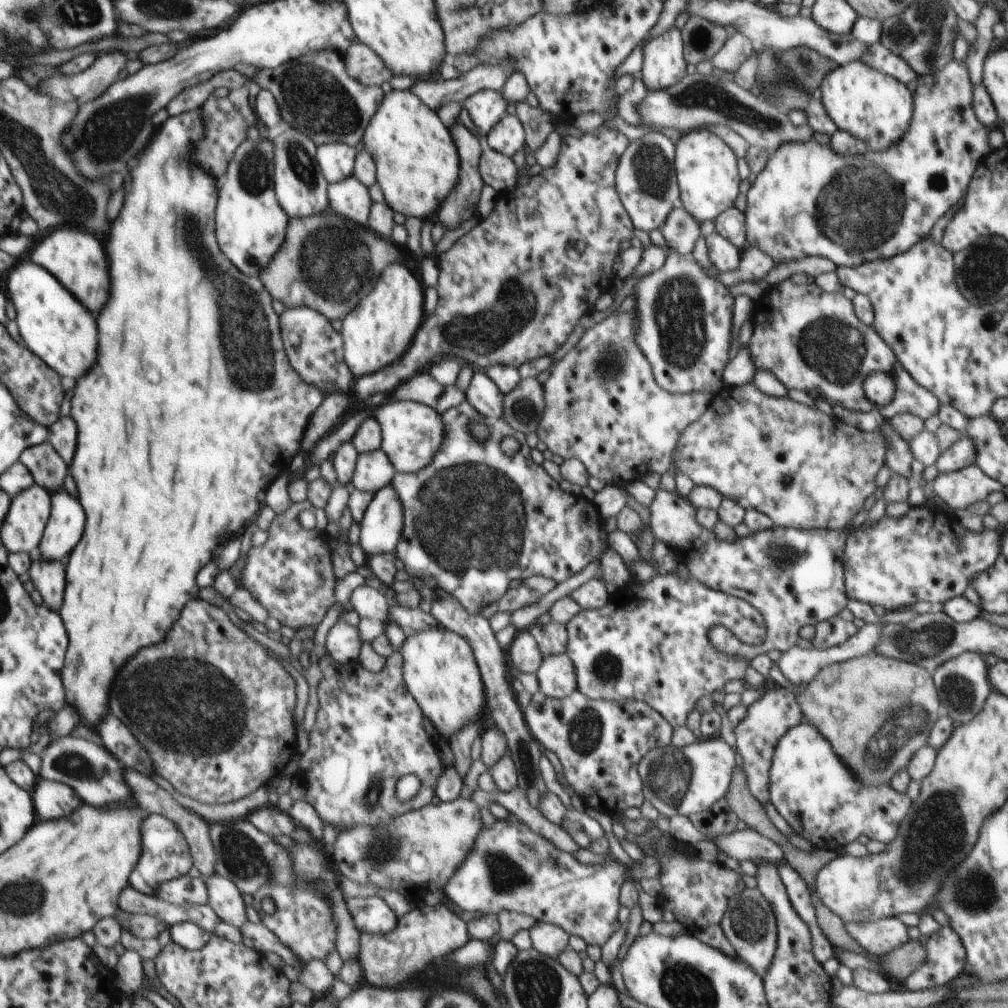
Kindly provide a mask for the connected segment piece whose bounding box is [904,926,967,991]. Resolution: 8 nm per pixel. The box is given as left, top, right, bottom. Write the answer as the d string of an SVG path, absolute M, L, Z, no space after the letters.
M952 927L932 933L925 945L926 962L905 978L909 991L923 991L953 981L965 970L966 949Z

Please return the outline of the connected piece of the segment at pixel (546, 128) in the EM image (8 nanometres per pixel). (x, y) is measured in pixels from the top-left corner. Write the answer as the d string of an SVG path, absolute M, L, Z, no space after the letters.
M527 102L518 103L517 117L523 124L525 148L536 152L545 142L547 136L555 129L557 119L541 107L534 108Z

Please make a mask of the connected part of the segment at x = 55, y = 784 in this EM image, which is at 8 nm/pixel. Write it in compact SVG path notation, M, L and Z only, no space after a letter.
M39 778L33 790L32 798L35 800L36 810L40 810L42 820L56 820L70 816L78 808L78 796L70 786L62 786L58 781L49 781L48 779Z

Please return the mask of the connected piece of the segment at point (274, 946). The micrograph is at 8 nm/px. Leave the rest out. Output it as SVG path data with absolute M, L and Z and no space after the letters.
M248 922L240 929L244 937L243 943L254 950L262 952L275 952L284 960L286 965L293 967L305 966L302 961L297 959L297 956L283 945L281 940L267 926Z

